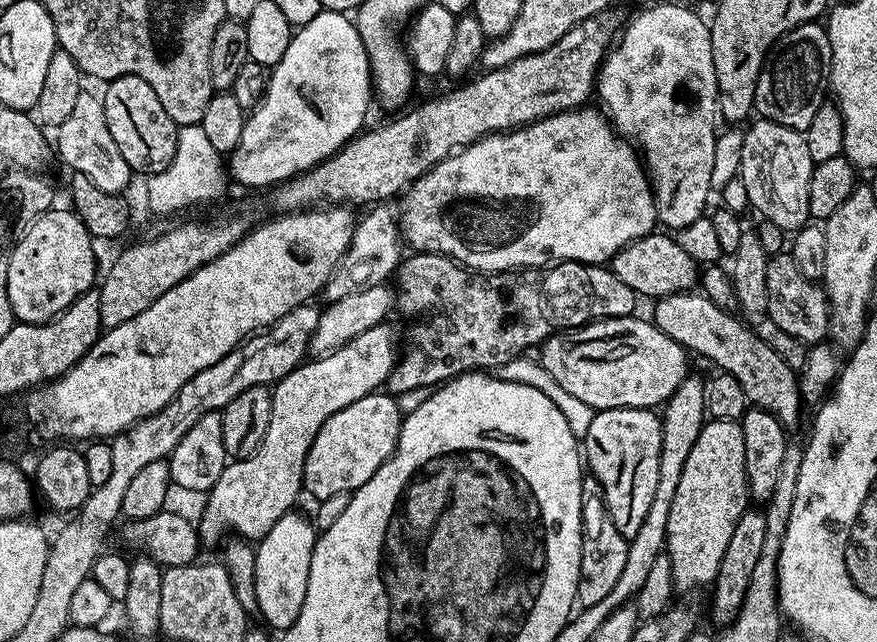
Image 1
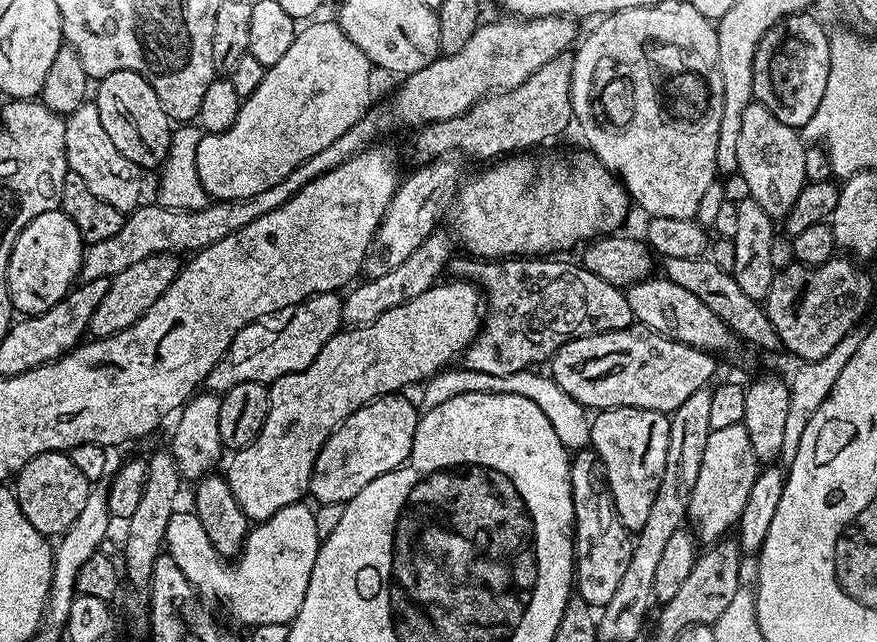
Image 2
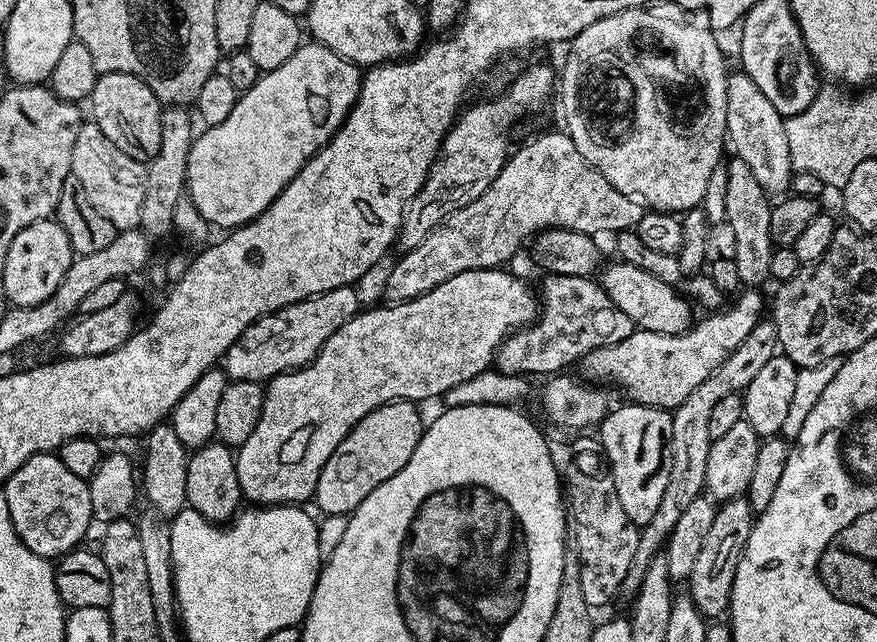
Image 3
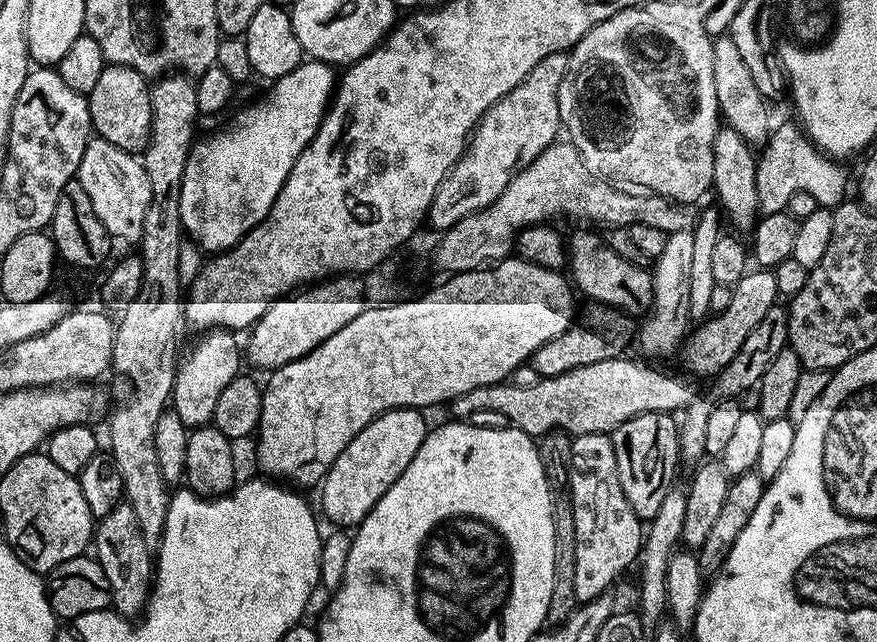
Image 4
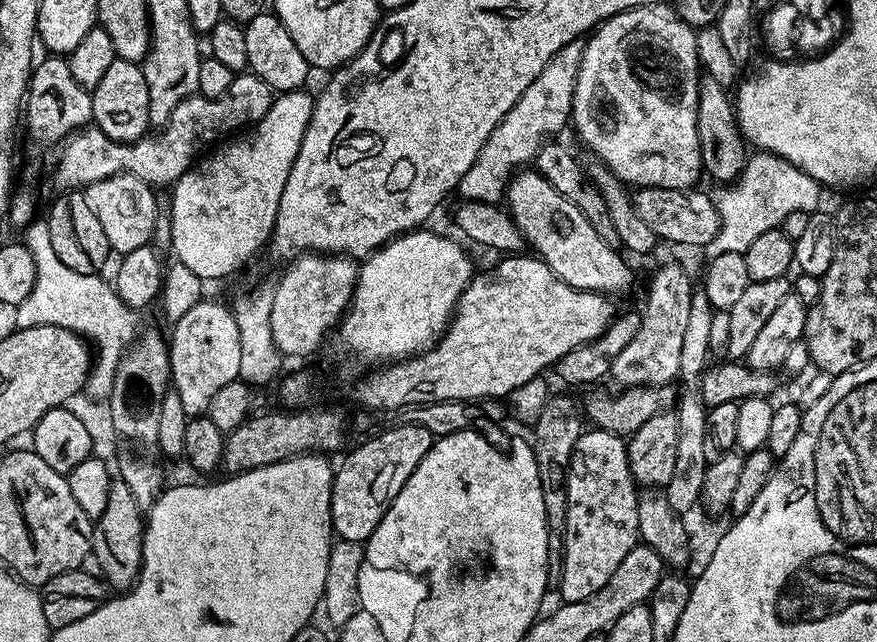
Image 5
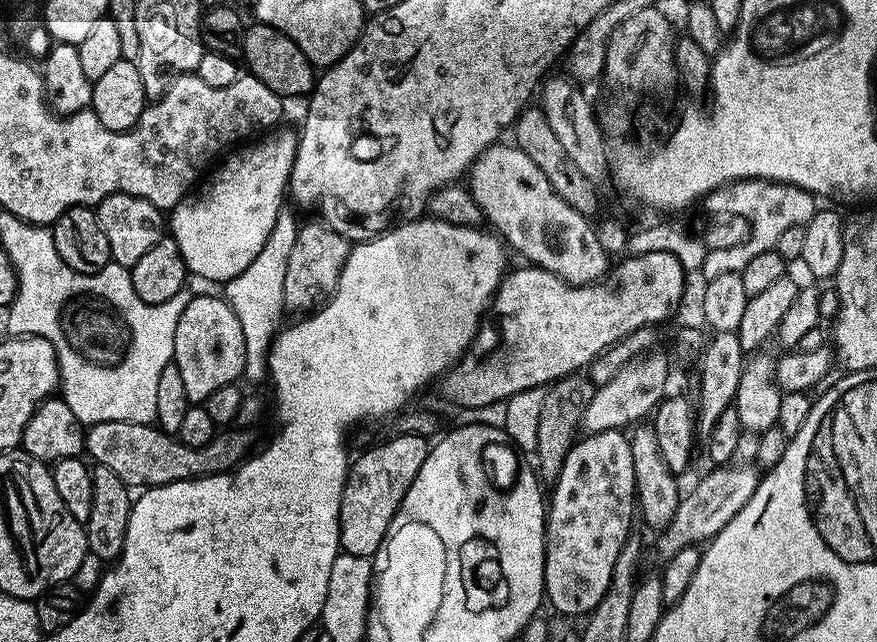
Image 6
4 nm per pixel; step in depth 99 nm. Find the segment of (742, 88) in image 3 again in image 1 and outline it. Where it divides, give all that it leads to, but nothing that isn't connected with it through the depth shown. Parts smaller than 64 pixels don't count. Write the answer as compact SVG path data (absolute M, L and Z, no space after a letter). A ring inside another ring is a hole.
M760 118L752 129L744 132L744 145L738 161L738 177L745 184L749 205L761 212L763 219L775 224L776 227L789 230L799 230L809 223L808 207L810 206L810 178L813 162L810 150L806 150L806 139L801 133L790 130L781 124Z

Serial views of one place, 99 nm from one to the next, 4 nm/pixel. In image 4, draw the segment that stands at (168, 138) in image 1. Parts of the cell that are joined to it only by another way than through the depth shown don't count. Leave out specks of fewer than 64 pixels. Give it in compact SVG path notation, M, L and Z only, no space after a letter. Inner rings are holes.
M108 64L87 98L92 127L99 139L118 146L124 152L143 153L148 147L152 129L152 90L142 73L121 64Z

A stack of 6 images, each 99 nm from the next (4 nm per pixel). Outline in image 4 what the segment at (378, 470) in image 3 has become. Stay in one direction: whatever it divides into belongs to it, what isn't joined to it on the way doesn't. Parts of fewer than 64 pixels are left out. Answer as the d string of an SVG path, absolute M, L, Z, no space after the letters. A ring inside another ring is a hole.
M395 408L374 418L357 436L334 458L334 466L324 476L319 485L320 508L326 519L337 529L355 529L370 510L398 482L402 470L410 466L414 454L418 454L418 446L428 436L430 424L424 421L425 413L418 408Z

